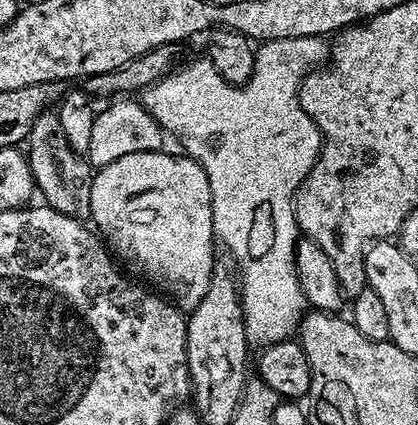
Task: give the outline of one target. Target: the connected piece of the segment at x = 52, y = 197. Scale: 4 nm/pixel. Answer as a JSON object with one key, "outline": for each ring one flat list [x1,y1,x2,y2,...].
{"outline":[[46,110,34,121,24,147,37,192,45,198,45,204,58,213,86,221,90,215,90,192,93,188,92,165,73,149,63,132,57,112]]}

